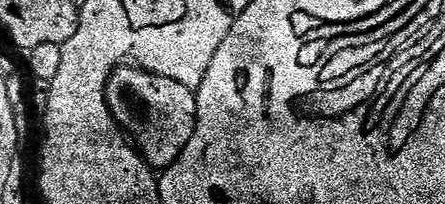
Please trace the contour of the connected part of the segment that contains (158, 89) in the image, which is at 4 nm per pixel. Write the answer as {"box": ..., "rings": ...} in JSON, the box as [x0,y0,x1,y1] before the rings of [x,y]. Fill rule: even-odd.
{"box":[107,64,197,172],"rings":[[[124,64],[117,67],[107,81],[107,103],[113,116],[133,139],[141,157],[159,172],[174,164],[181,156],[185,144],[189,144],[189,140],[193,136],[197,124],[197,100],[195,96],[196,91],[192,87],[181,84],[177,80],[169,80],[165,76],[151,74],[148,70],[142,70],[140,66],[134,64]]]}

